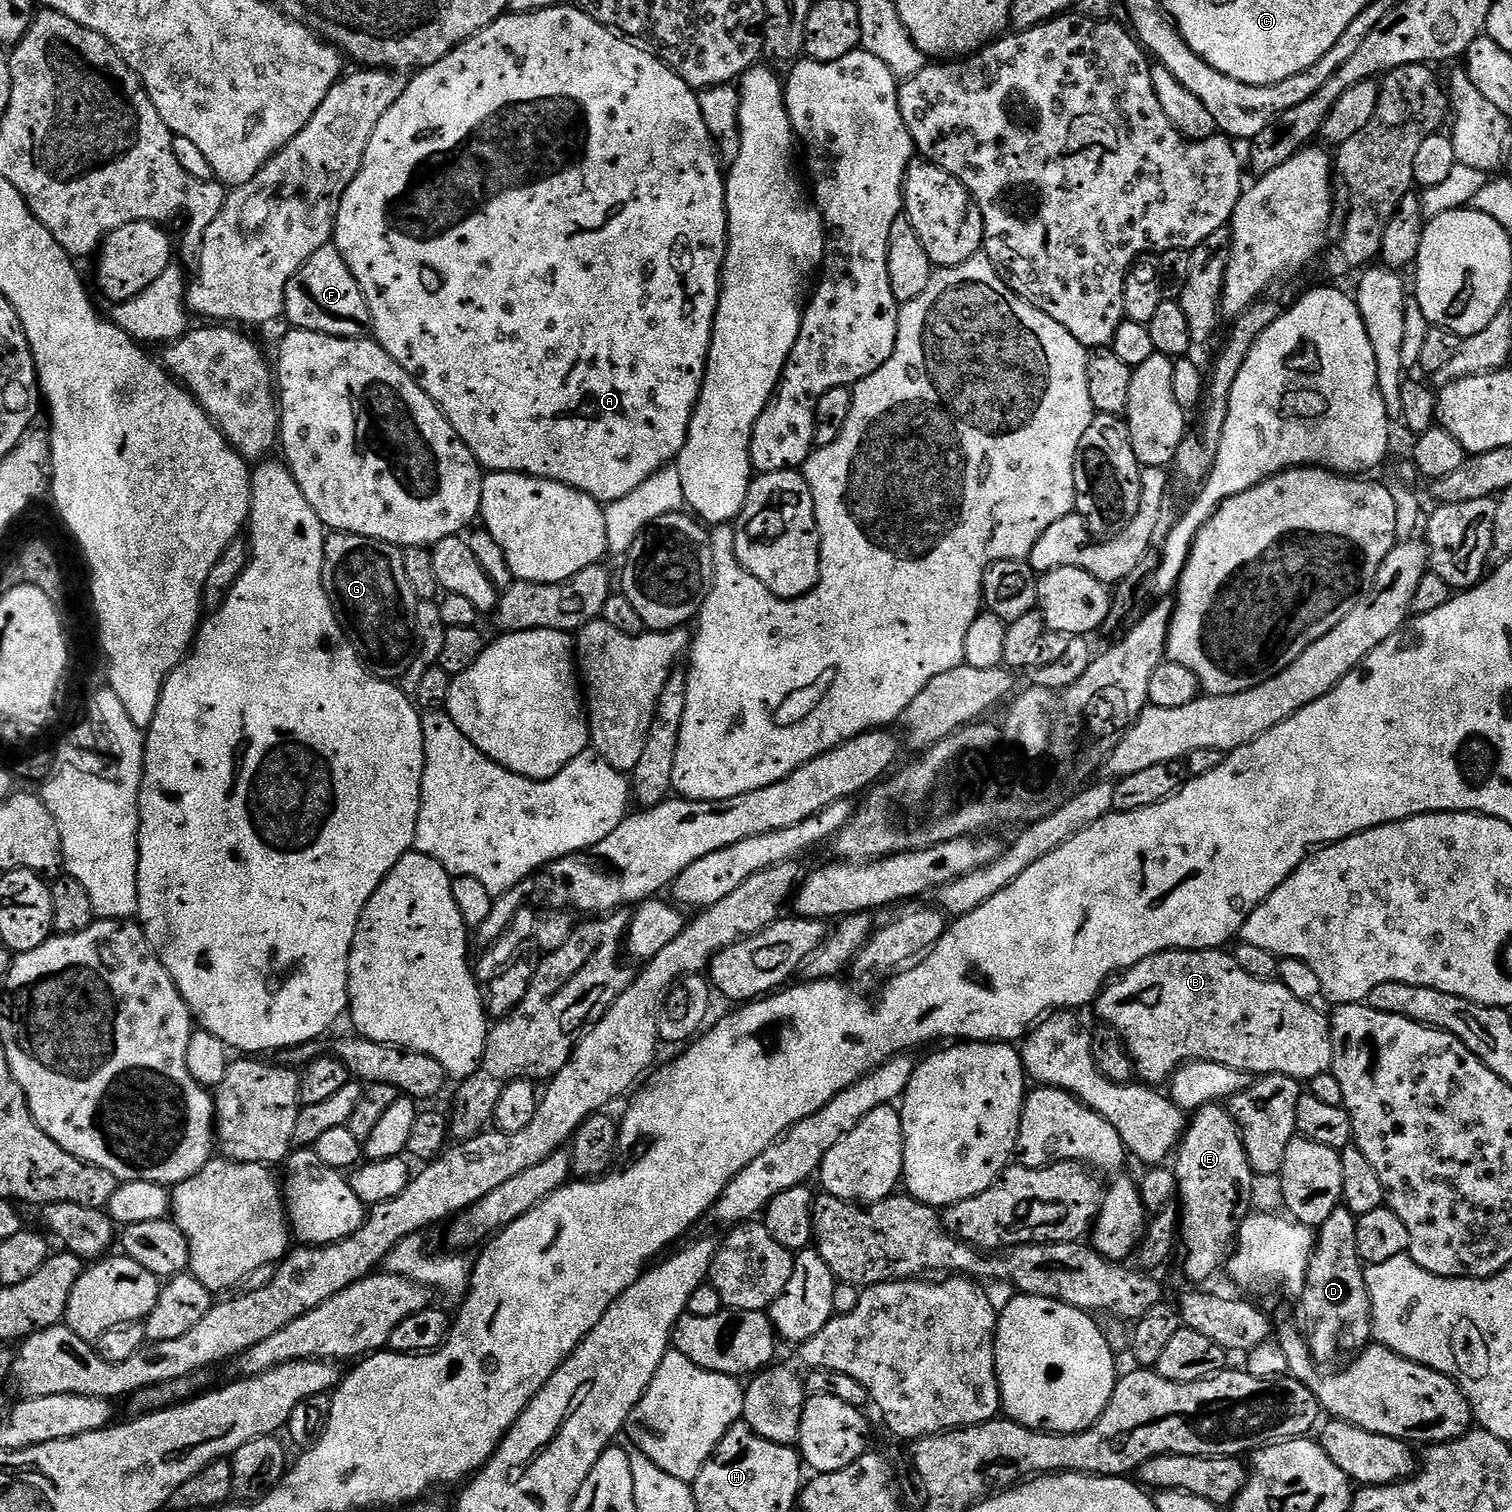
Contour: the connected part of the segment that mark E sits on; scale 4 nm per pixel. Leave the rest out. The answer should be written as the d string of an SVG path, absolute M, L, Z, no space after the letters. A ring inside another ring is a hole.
M1223 1103L1208 1104L1187 1121L1175 1160L1184 1272L1196 1283L1193 1285L1200 1286L1227 1260L1229 1263L1239 1228L1250 1213L1257 1175L1252 1171L1240 1127Z

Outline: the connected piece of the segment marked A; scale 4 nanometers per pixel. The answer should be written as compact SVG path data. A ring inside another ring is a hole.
M579 6L537 8L499 16L493 24L486 26L481 32L476 32L465 44L459 44L453 52L446 54L446 58L442 58L434 66L419 69L413 76L416 77L405 83L402 98L398 98L398 102L394 102L394 106L390 106L390 110L382 114L378 126L374 126L374 134L366 146L366 154L362 158L358 174L342 194L336 211L334 243L346 266L350 266L366 298L366 306L370 306L372 332L376 343L385 348L390 358L401 364L419 382L422 390L426 390L428 397L443 410L444 417L450 422L450 426L454 426L458 438L466 442L481 469L488 472L521 472L543 480L562 482L590 494L605 505L614 503L618 498L626 498L626 494L638 490L638 486L642 486L642 482L646 482L658 469L669 467L686 442L692 415L704 385L712 327L720 301L720 282L724 259L728 253L728 211L724 197L726 176L722 171L722 161L716 145L712 143L712 136L706 130L697 89L691 88L675 70L661 62L657 56L594 22L594 18L586 15Z

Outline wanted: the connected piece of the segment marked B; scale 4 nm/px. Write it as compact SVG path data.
M1207 948L1206 950L1190 950L1189 952L1163 952L1154 954L1142 962L1138 962L1134 967L1127 969L1119 978L1113 979L1105 987L1104 991L1096 997L1094 1009L1101 1016L1103 1023L1107 1027L1113 1028L1123 1040L1128 1048L1128 1053L1132 1056L1132 1061L1136 1067L1136 1076L1145 1085L1160 1086L1160 1083L1171 1081L1171 1078L1182 1064L1191 1064L1193 1060L1209 1060L1218 1062L1222 1066L1230 1066L1234 1070L1252 1073L1253 1077L1261 1076L1289 1076L1301 1082L1314 1079L1318 1074L1332 1071L1332 1025L1329 1017L1324 1016L1309 1001L1294 998L1290 990L1280 983L1279 979L1259 980L1250 978L1238 962L1227 952L1218 948Z

